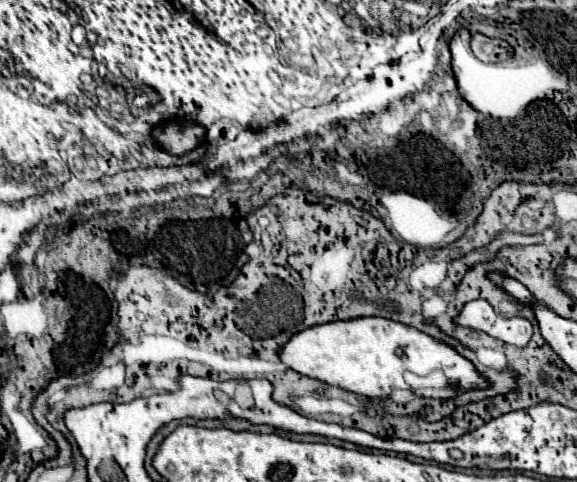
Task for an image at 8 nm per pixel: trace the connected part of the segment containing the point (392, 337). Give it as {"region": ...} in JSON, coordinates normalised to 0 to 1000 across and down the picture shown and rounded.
{"region":[[[650,656],[581,664],[511,689],[494,710],[494,718],[484,722],[484,747],[525,780],[549,784],[563,797],[577,797],[643,826],[667,826],[678,805],[705,805],[705,793],[698,788],[702,768],[726,780],[764,768],[775,784],[775,797],[768,805],[750,805],[750,826],[782,826],[792,817],[792,809],[844,801],[820,755],[799,743],[782,718],[764,714],[712,676]]]}

